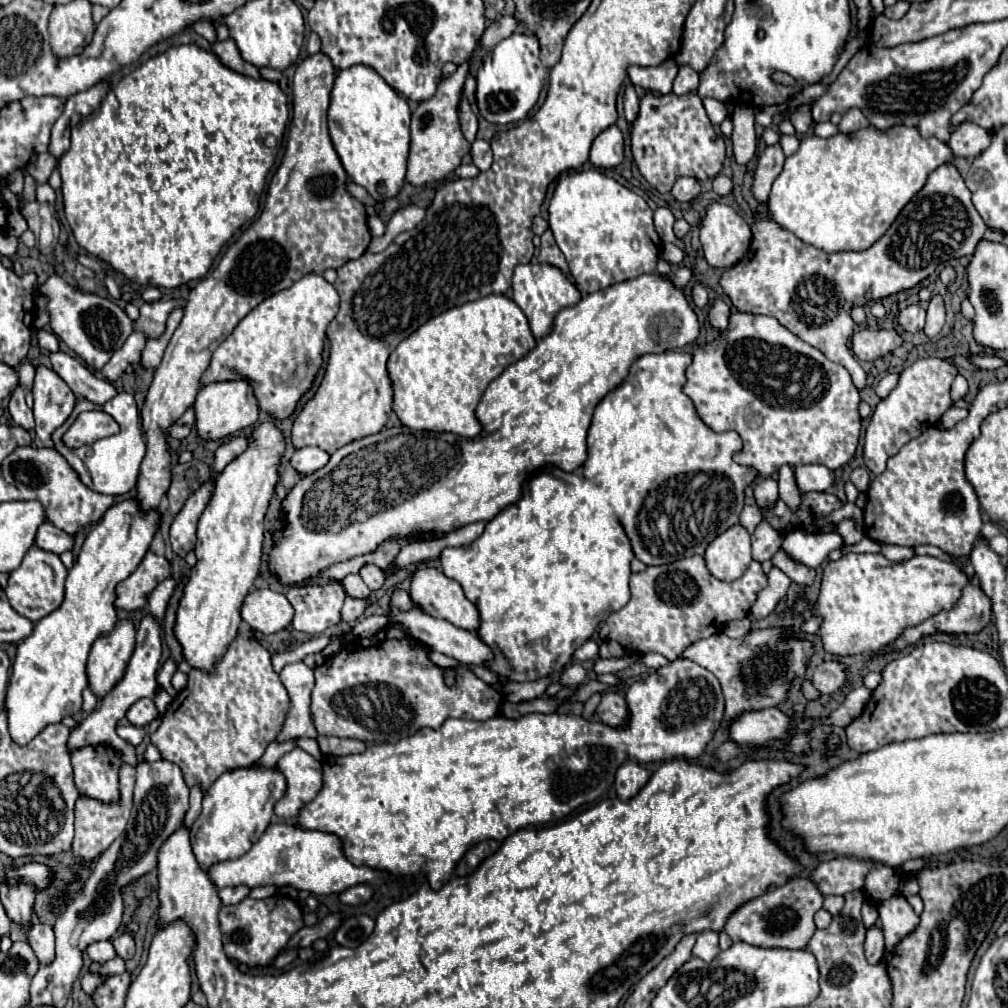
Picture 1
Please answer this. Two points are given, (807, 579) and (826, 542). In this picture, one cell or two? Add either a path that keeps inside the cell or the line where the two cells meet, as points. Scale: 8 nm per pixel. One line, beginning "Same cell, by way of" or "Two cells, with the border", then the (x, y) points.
Two cells, with the border (782, 546), (793, 559), (815, 570)

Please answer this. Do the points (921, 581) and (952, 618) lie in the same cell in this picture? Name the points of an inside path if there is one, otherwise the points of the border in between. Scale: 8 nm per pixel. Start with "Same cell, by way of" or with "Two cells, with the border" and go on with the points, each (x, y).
Two cells, with the border (898, 639), (907, 627), (918, 625), (929, 619), (929, 617), (936, 615), (939, 611), (951, 609), (961, 598), (965, 585), (968, 585), (967, 574)

